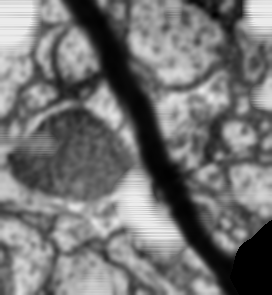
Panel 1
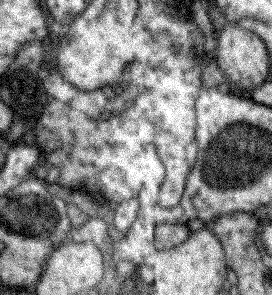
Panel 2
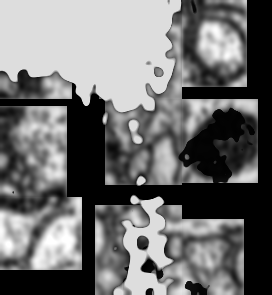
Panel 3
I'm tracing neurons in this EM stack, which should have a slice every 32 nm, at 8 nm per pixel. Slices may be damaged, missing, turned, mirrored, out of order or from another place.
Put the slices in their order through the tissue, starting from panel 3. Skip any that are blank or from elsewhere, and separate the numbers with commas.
3, 2, 1

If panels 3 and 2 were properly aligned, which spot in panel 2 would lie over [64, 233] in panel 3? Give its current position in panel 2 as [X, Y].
[74, 261]

